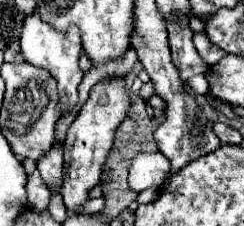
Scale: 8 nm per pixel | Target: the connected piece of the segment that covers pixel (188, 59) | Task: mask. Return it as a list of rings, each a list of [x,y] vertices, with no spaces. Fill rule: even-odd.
[[[170,21],[168,23],[168,41],[172,49],[172,63],[178,67],[182,83],[186,83],[194,75],[202,75],[208,65],[200,59],[196,47],[192,47],[192,29],[186,21]]]

